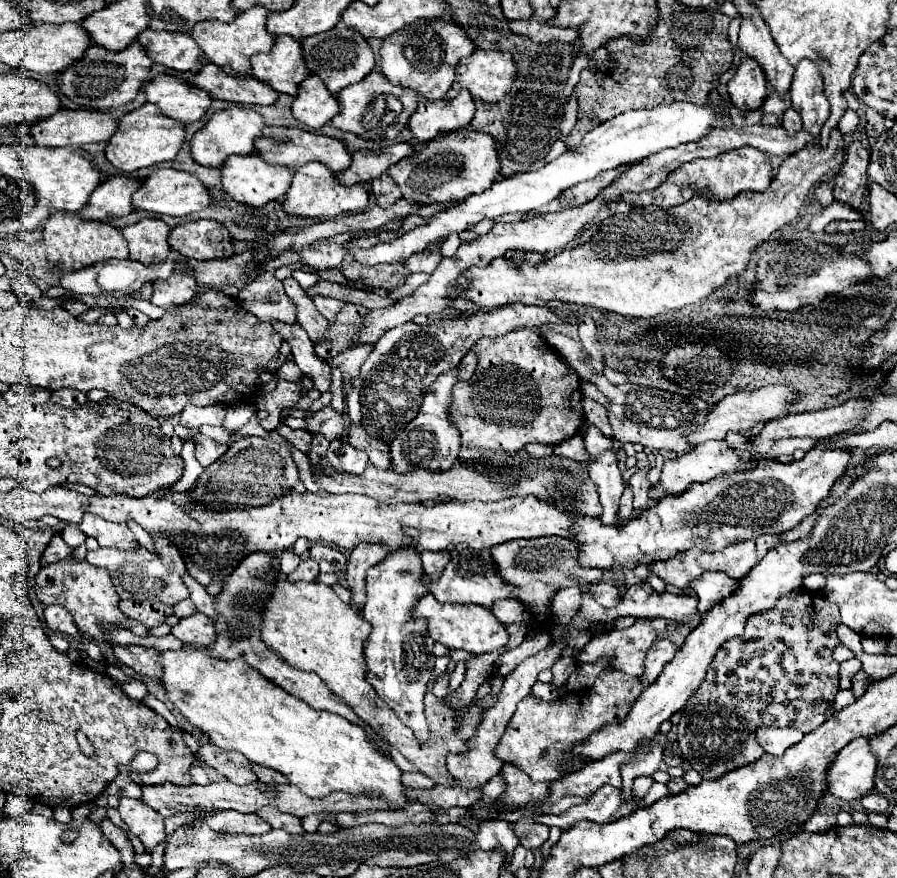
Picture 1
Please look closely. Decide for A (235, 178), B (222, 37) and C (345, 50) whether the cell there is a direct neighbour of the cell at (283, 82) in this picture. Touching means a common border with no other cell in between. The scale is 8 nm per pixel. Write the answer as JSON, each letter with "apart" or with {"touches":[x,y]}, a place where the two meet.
{"A":"apart","B":{"touches":[258,53]},"C":{"touches":[303,58]}}

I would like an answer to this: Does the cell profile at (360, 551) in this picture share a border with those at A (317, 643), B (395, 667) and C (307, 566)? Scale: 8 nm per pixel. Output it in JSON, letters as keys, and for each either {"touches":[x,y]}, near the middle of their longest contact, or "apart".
{"A":{"touches":[353,608]},"B":{"touches":[364,582]},"C":"apart"}

